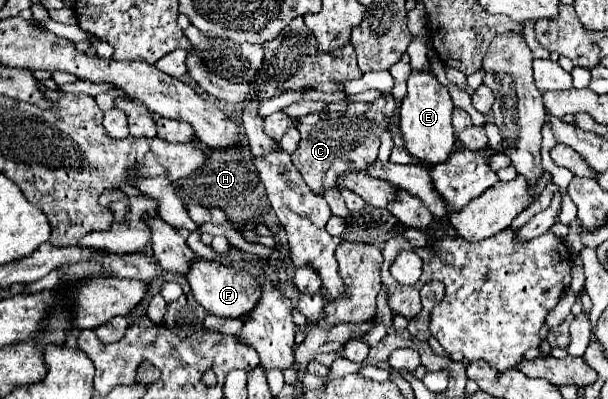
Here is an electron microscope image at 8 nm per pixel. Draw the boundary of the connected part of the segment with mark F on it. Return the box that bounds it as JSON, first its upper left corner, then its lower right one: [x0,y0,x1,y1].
[186,259,260,319]

